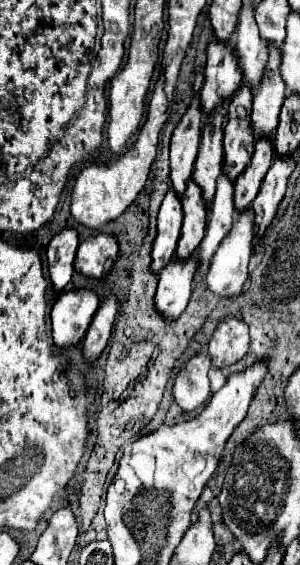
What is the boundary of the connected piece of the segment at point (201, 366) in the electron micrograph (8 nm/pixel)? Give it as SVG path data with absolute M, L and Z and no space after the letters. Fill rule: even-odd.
M200 351L194 357L186 361L186 365L180 369L180 373L174 379L174 401L184 411L194 411L202 407L210 397L210 381L208 381L208 369L210 369L210 355Z

